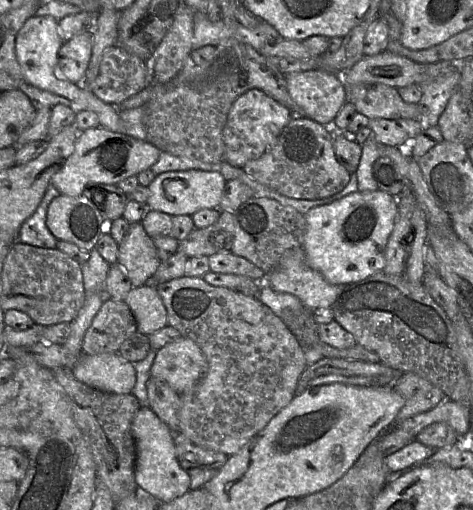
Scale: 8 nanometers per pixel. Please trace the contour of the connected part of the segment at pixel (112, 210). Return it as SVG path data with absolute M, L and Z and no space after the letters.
M95 185L84 193L96 206L107 222L121 218L129 195L116 185Z

